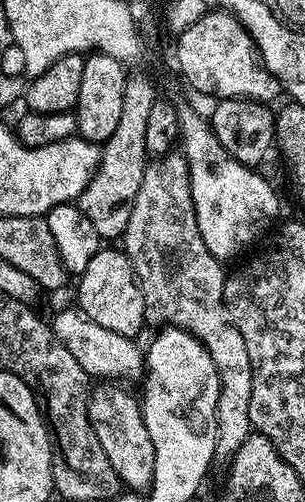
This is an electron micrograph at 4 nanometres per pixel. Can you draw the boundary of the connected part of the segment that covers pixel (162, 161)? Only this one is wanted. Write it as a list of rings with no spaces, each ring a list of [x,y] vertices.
[[[170,152],[162,156],[156,157],[154,160],[148,161],[147,171],[141,180],[141,192],[137,192],[137,200],[133,204],[133,216],[129,216],[129,224],[125,228],[121,239],[122,249],[125,251],[127,259],[131,262],[131,267],[135,270],[135,279],[139,282],[141,288],[141,296],[145,304],[145,323],[148,327],[154,328],[171,327],[177,330],[189,332],[198,340],[204,348],[209,352],[209,356],[213,360],[213,364],[219,373],[219,399],[217,400],[217,432],[215,433],[215,456],[219,460],[229,460],[237,452],[237,448],[241,448],[241,444],[245,444],[247,437],[253,433],[251,429],[251,421],[249,420],[249,400],[253,396],[253,372],[251,361],[249,360],[249,348],[245,348],[245,340],[241,336],[241,332],[236,328],[234,320],[231,318],[231,311],[228,310],[225,300],[223,299],[223,283],[225,281],[225,273],[223,274],[224,263],[220,259],[214,258],[209,252],[209,248],[205,248],[205,240],[201,240],[201,228],[197,228],[197,216],[193,208],[193,196],[191,195],[191,181],[189,180],[189,168],[187,167],[187,159],[182,153]]]

